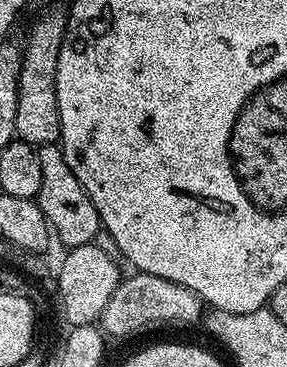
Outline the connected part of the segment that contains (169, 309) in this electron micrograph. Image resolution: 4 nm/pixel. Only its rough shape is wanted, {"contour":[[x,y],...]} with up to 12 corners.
{"contour":[[133,271],[110,294],[105,337],[147,324],[197,324],[195,292]]}

